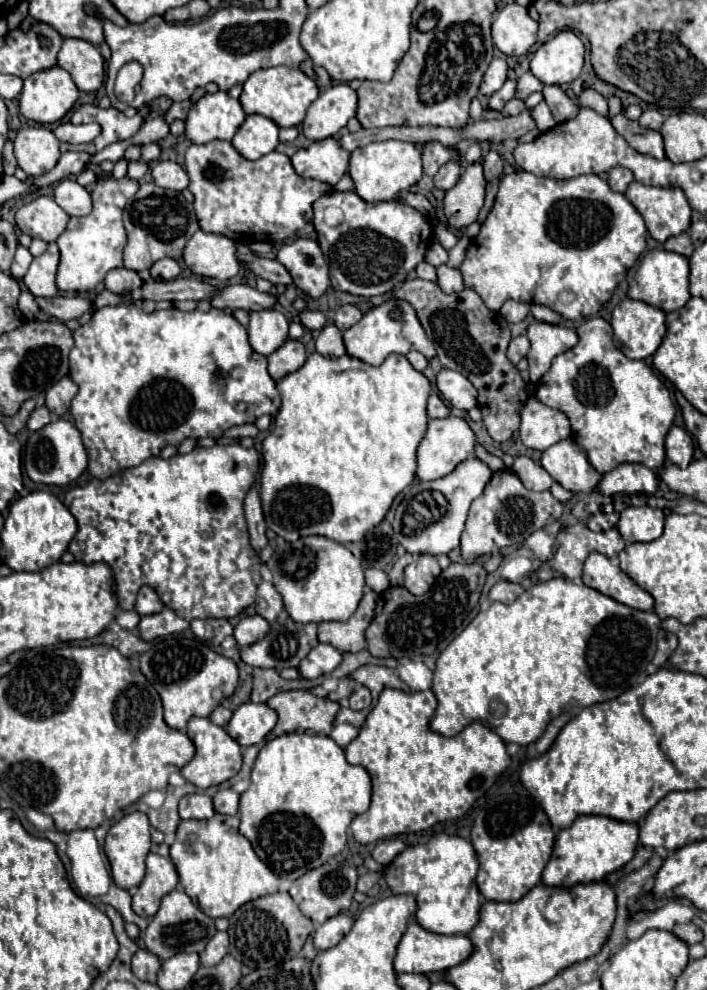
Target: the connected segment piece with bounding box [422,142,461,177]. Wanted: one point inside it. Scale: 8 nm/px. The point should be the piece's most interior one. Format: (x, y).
(435, 155)

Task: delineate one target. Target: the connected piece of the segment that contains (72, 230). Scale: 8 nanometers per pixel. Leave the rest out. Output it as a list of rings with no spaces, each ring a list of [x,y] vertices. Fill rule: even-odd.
[[[128,176],[114,180],[110,178],[98,178],[94,190],[92,190],[92,202],[94,208],[88,216],[82,218],[70,218],[66,232],[58,238],[60,248],[60,266],[56,276],[56,286],[62,292],[90,292],[100,282],[104,282],[104,276],[122,266],[122,250],[126,246],[126,230],[122,224],[122,210],[138,190],[138,182],[130,180]]]

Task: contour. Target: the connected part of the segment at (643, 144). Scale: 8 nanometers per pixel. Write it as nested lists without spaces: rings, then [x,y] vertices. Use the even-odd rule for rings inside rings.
[[[624,112],[614,116],[612,124],[634,150],[642,154],[650,154],[652,158],[658,158],[658,160],[664,158],[662,134],[658,130],[646,130],[644,126],[638,124],[638,120],[630,120]]]

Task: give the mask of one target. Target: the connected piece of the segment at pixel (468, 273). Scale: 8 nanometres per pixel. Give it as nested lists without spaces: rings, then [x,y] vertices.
[[[518,170],[502,178],[494,208],[482,224],[480,234],[470,242],[460,272],[464,276],[464,286],[474,290],[490,310],[500,310],[502,304],[512,298],[548,306],[564,320],[582,322],[612,298],[616,286],[626,278],[628,268],[634,266],[646,250],[646,236],[644,220],[630,200],[614,192],[608,182],[596,174],[552,180]]]

